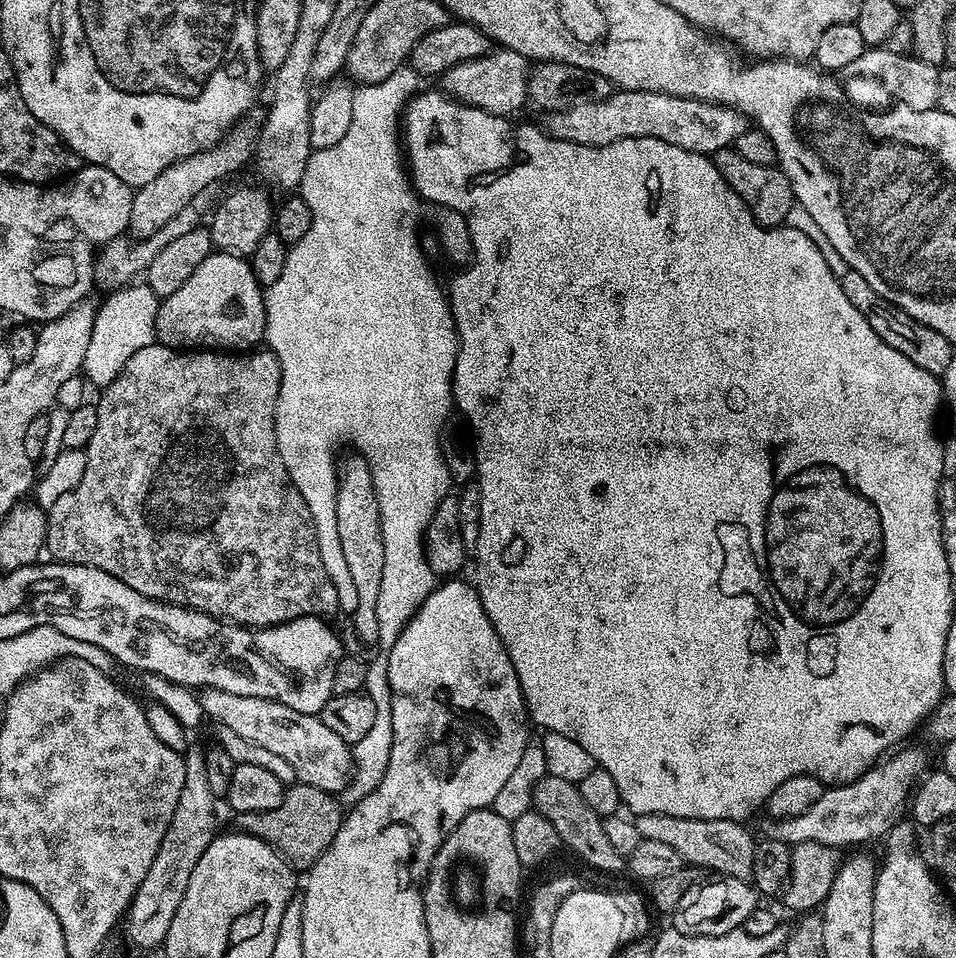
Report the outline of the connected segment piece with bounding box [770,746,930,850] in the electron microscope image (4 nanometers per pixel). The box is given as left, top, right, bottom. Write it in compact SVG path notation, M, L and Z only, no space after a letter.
M908 747L893 751L883 763L869 768L851 784L825 787L822 798L818 798L818 802L814 802L814 806L810 806L806 814L775 821L771 825L771 839L781 840L789 845L822 842L831 848L848 850L853 846L864 846L867 840L876 840L879 836L880 839L887 837L897 820L905 815L914 785L930 768L928 756L922 749Z

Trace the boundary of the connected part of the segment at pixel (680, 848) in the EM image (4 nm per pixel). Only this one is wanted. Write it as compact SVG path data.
M642 814L635 817L636 829L641 840L666 842L680 855L683 863L688 866L695 866L697 869L709 868L709 873L722 876L733 876L739 880L748 880L752 875L752 863L754 862L754 850L757 841L752 840L750 833L744 829L743 823L735 820L703 820L702 818L674 818L670 814Z

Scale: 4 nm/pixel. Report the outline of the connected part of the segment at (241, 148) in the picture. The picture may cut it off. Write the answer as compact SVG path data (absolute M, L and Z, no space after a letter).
M241 123L213 148L208 148L190 158L182 158L177 164L166 166L166 170L162 170L158 178L153 178L151 182L146 182L146 186L135 189L132 193L128 232L133 237L143 238L162 230L162 226L170 221L170 218L174 218L183 207L197 199L195 196L199 192L204 191L218 180L234 175L247 160L249 163L254 156L258 128L255 123L253 125L248 123Z

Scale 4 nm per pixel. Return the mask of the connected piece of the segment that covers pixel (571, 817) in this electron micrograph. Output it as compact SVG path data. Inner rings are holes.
M547 774L541 776L541 780L532 788L531 807L538 814L542 814L542 818L546 818L546 822L550 822L554 830L558 830L561 845L600 872L616 872L620 867L623 869L626 864L625 857L621 856L618 850L614 850L614 846L610 846L606 838L604 820L594 814L590 806L586 806L586 801L582 794L578 794L576 785L566 782L566 778L554 778Z

